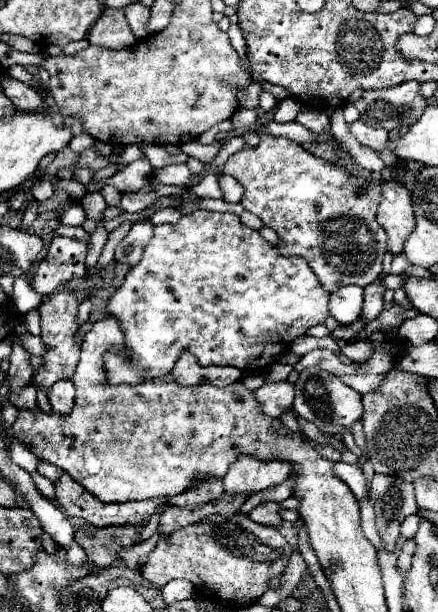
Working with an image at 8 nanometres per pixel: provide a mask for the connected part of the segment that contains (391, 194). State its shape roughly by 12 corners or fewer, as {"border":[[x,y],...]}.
{"border":[[382,182],[378,224],[388,232],[392,254],[400,254],[414,230],[410,192]]}

